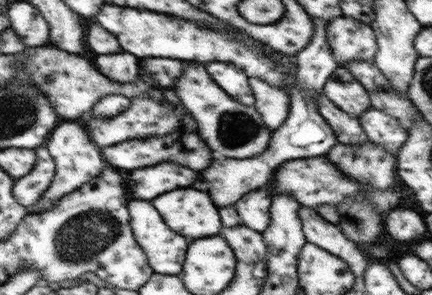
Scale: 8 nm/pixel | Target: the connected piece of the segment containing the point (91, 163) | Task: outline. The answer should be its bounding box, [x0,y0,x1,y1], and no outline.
[27,120,108,213]

